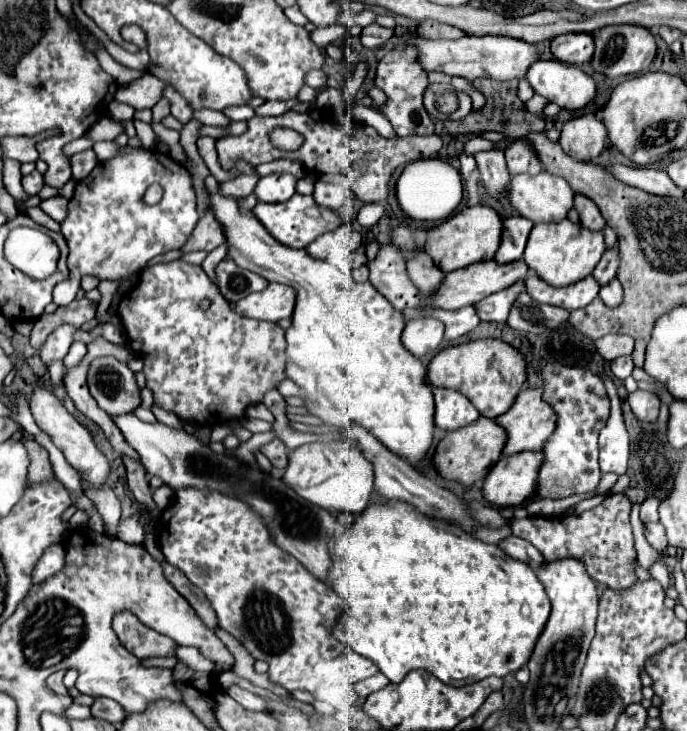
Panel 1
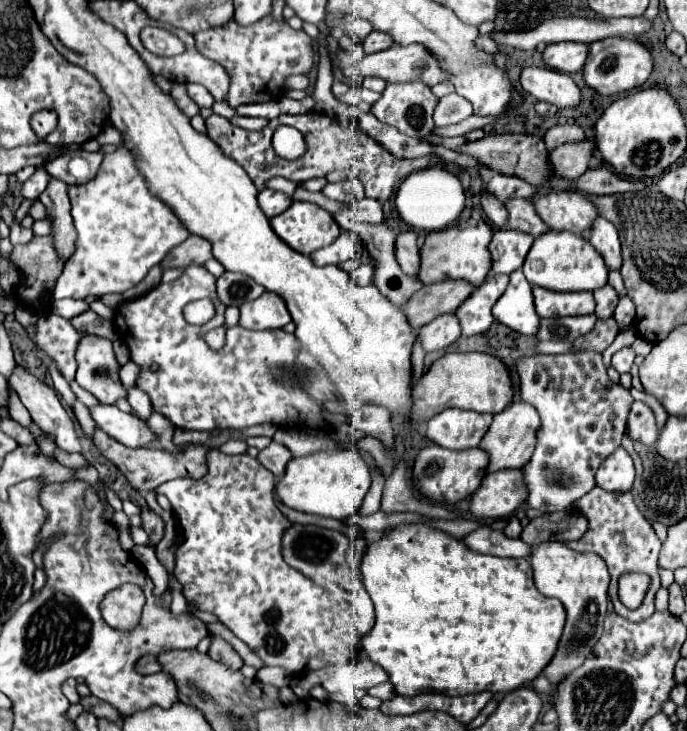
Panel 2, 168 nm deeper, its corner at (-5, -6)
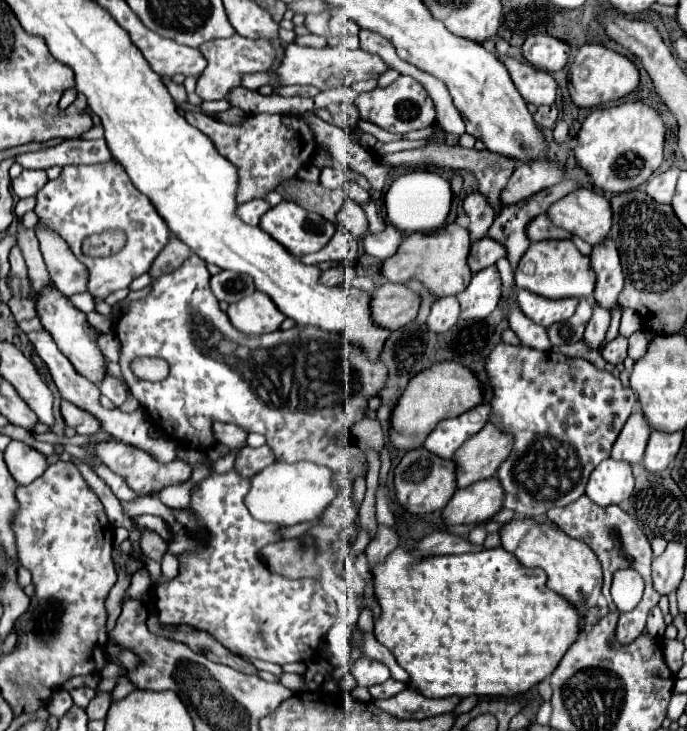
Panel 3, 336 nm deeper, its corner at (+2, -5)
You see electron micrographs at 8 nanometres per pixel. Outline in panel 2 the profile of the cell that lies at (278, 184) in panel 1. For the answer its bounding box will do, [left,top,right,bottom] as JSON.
[257,189,291,219]

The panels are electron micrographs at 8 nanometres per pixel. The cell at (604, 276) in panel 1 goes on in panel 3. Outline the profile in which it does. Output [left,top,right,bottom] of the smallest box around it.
[584,302,610,350]

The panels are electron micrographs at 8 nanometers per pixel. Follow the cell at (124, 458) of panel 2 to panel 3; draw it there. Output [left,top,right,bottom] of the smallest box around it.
[96,442,192,496]

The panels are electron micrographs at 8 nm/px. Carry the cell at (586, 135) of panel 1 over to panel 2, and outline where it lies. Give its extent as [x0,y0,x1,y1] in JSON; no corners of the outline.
[549,139,595,179]

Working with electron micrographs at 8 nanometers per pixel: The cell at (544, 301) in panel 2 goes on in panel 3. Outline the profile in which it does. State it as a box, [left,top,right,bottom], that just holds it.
[518,290,576,326]

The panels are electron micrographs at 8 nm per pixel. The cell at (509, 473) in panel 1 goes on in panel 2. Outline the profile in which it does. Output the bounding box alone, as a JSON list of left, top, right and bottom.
[471,469,527,519]

